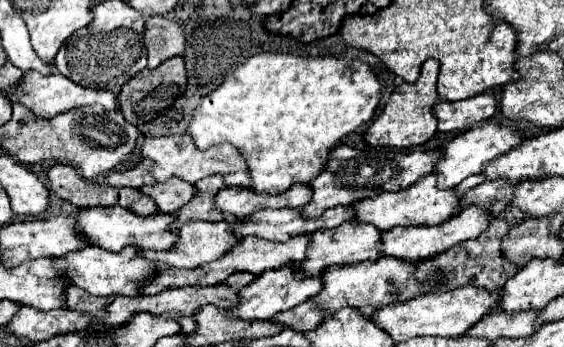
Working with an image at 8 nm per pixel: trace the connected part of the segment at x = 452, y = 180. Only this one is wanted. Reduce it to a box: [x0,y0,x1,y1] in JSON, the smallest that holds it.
[433,124,521,188]

